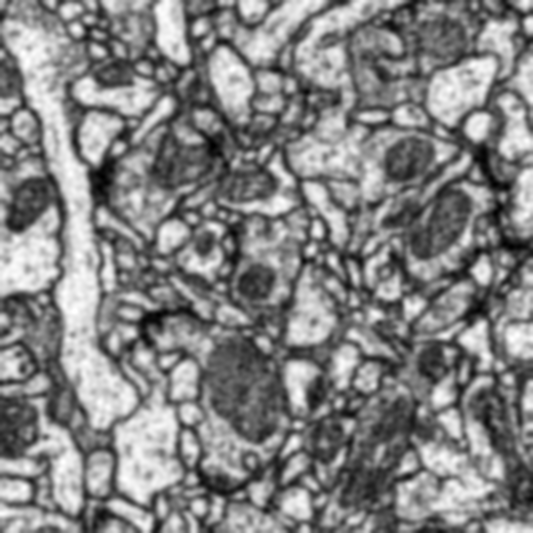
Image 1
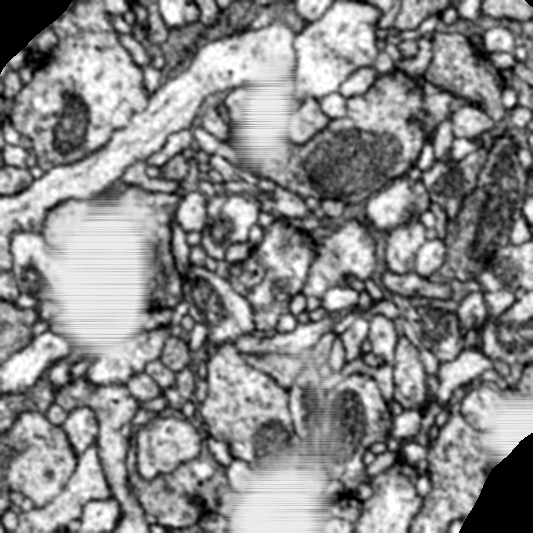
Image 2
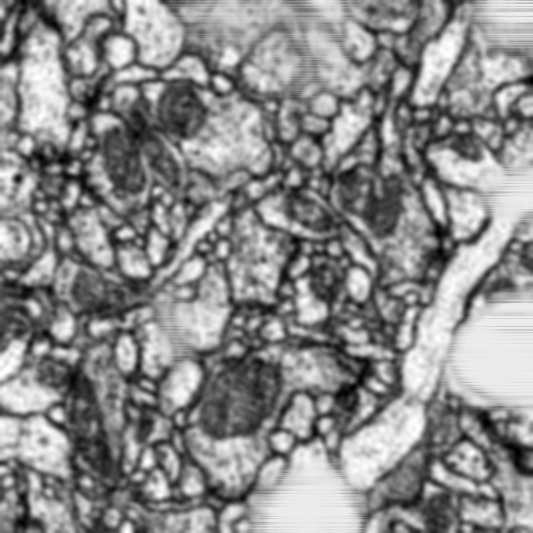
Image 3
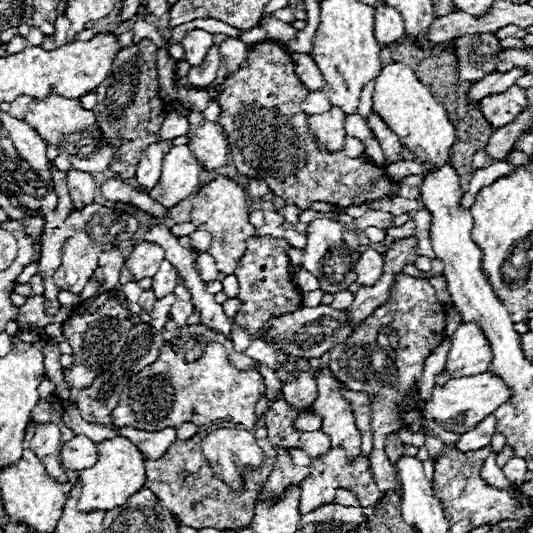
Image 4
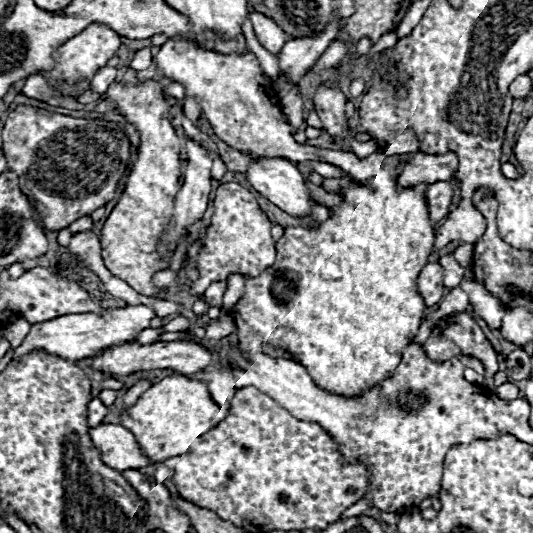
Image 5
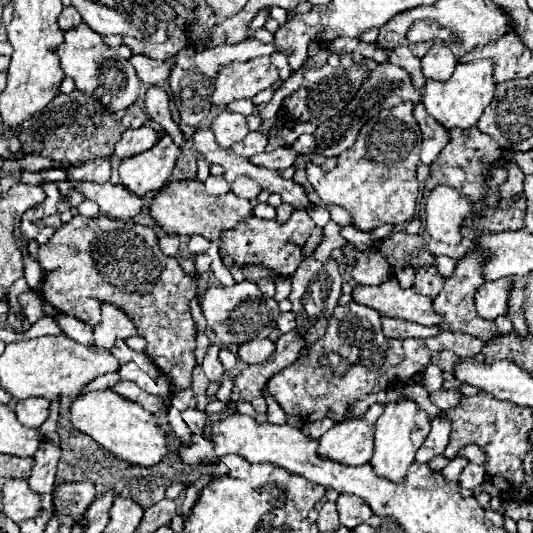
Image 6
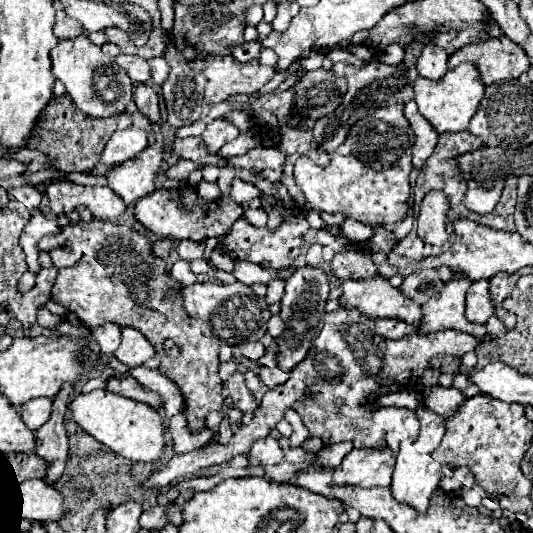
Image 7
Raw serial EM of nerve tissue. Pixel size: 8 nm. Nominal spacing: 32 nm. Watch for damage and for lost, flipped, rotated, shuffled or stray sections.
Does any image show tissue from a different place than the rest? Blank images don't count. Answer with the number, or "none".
5

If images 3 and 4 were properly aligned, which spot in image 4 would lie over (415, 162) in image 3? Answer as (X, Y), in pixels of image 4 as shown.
(410, 399)

